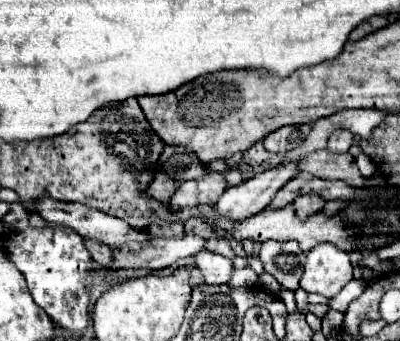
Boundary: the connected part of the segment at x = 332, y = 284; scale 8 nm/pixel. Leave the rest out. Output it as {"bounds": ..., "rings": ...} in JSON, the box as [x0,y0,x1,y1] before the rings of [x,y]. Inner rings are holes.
{"bounds":[300,242,352,298],"rings":[[[322,242],[306,252],[304,274],[300,278],[302,290],[332,298],[350,280],[352,280],[352,264],[344,250],[338,250],[334,244]]]}

